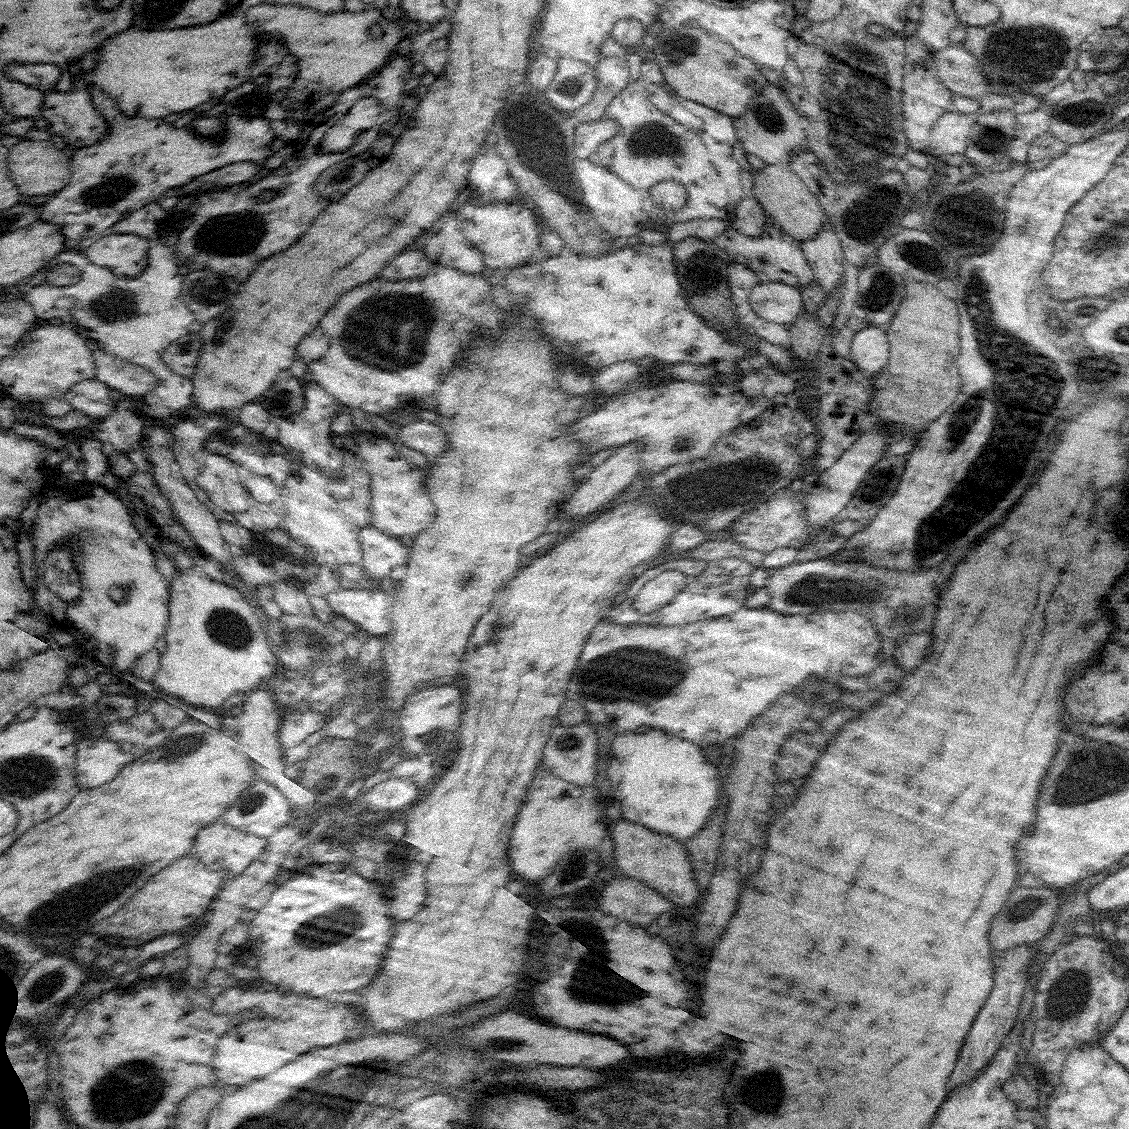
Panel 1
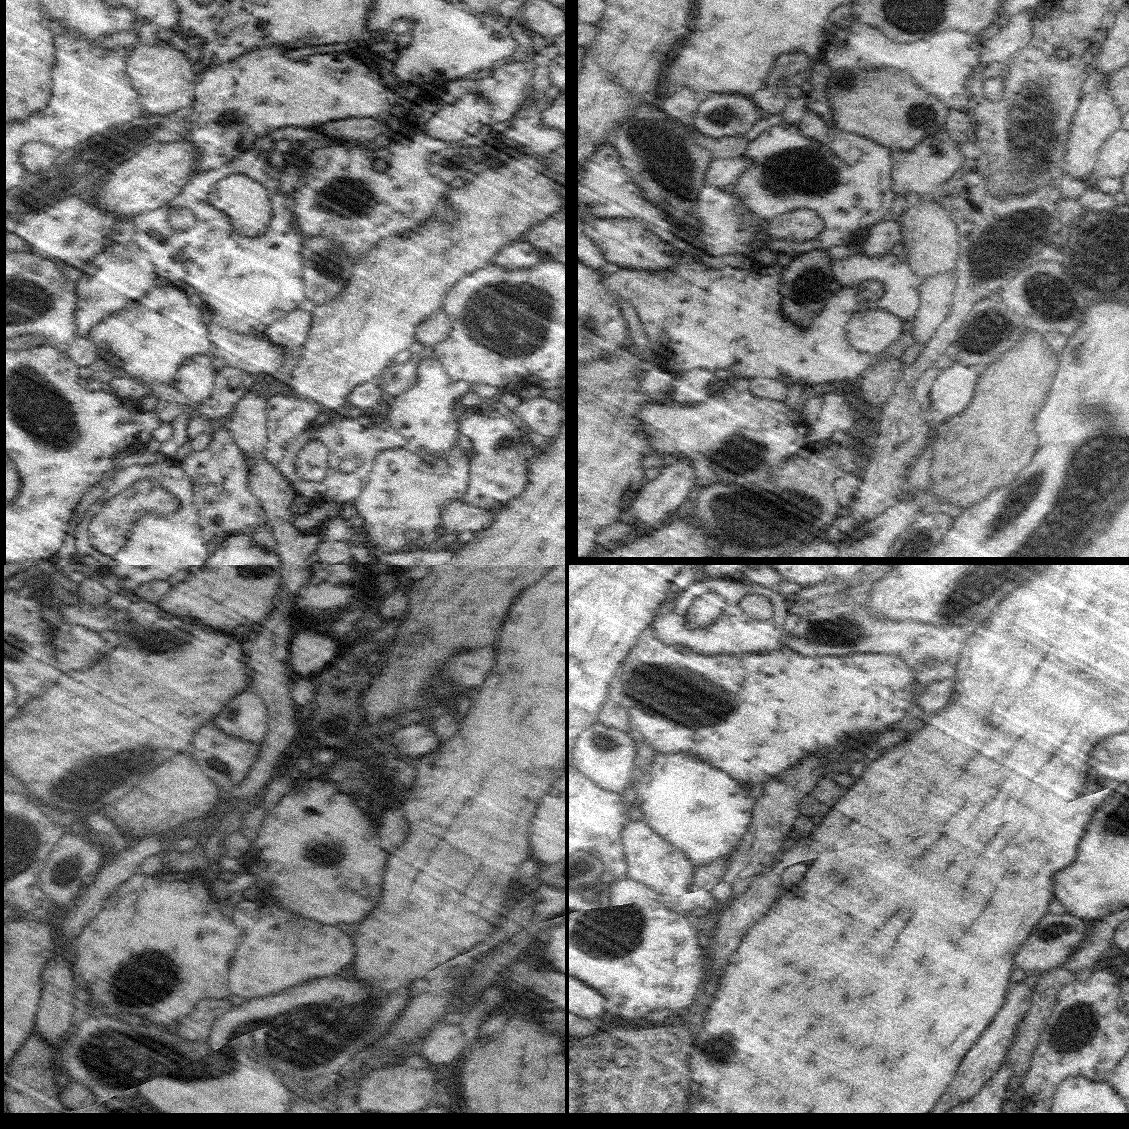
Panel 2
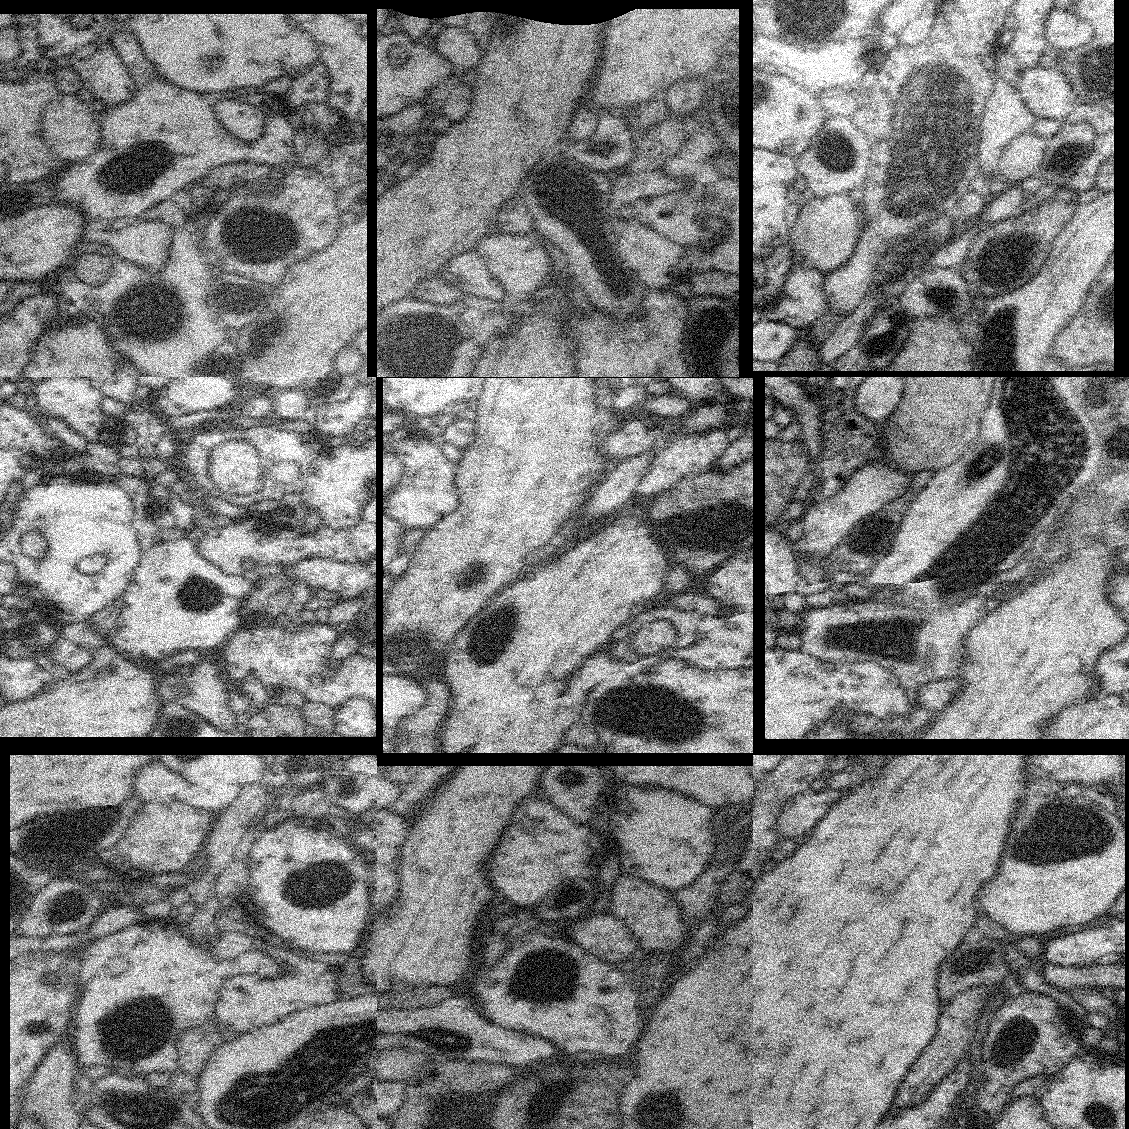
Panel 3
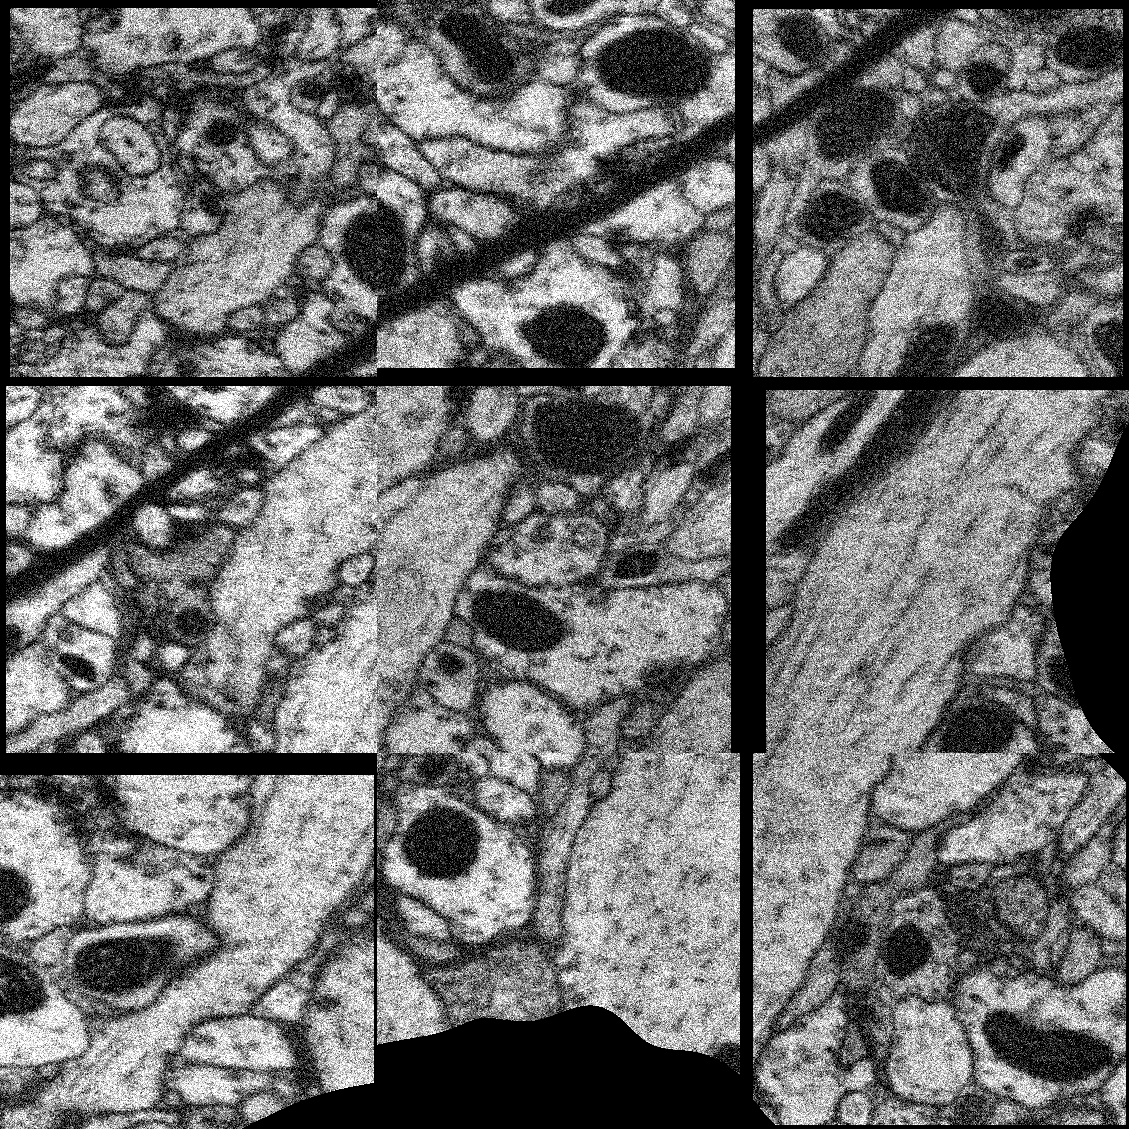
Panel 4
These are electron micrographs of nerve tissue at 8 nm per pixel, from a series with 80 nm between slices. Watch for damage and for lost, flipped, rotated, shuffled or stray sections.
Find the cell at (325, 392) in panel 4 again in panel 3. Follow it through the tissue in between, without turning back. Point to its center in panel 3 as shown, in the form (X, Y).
(272, 537)

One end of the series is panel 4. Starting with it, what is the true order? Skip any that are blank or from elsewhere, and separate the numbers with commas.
4, 2, 1, 3

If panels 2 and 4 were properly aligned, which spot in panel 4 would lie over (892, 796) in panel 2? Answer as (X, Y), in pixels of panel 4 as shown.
(708, 719)

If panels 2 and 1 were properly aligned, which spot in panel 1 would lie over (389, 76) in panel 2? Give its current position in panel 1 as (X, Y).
(273, 110)

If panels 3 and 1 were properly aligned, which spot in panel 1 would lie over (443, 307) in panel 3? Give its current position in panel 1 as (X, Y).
(414, 286)

